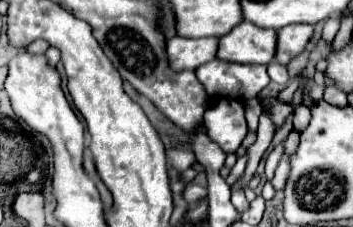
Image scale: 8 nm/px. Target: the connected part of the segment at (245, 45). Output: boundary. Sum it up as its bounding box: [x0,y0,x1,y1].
[217,21,277,65]

